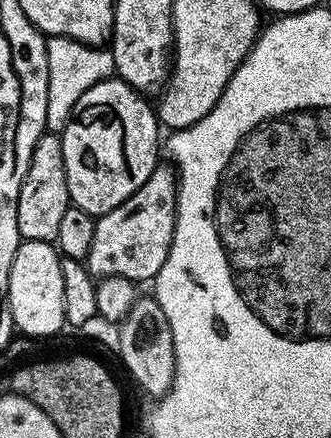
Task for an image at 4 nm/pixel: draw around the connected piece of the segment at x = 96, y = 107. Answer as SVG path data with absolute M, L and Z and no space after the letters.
M119 77L90 85L73 105L70 118L64 123L64 131L59 132L71 206L82 209L87 215L99 217L124 207L143 183L153 178L155 171L152 170L156 167L156 138L159 137L161 128L158 126L157 112L153 108L151 111L147 101L140 95L143 94L137 88L131 87Z

